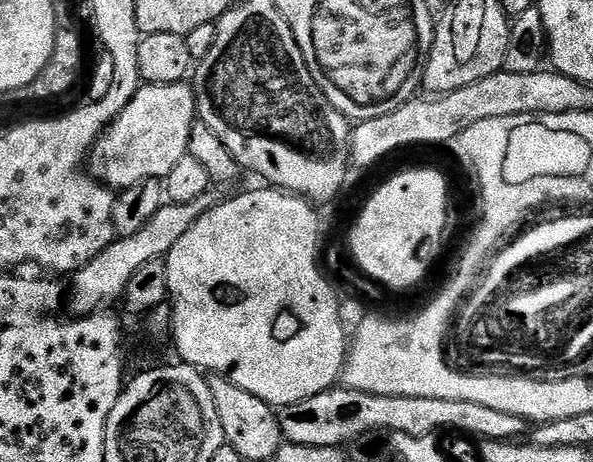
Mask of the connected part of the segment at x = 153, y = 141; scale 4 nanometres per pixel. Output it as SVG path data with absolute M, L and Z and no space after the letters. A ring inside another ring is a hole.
M188 82L179 84L144 84L134 94L130 106L118 114L111 126L105 128L104 135L97 140L90 153L90 172L99 183L113 189L123 190L143 180L163 181L174 170L174 166L183 156L188 155L190 130L197 123L196 94Z

